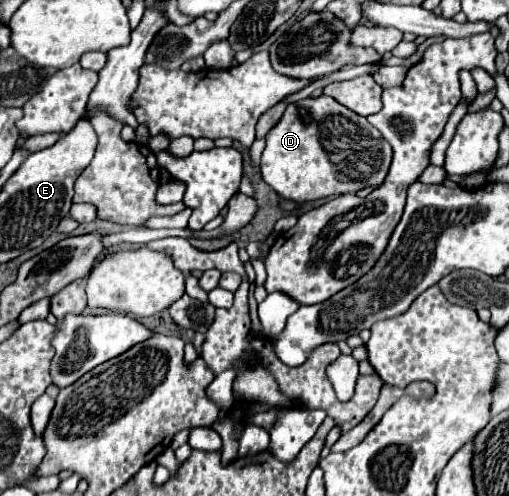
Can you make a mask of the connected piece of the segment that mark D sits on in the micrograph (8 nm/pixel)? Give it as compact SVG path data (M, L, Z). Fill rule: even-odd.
M304 98L286 106L278 124L266 134L266 148L262 152L262 178L268 186L272 186L280 196L294 202L308 202L326 196L354 194L360 188L380 184L392 162L392 146L382 138L382 134L370 126L370 122L336 102L334 98Z

